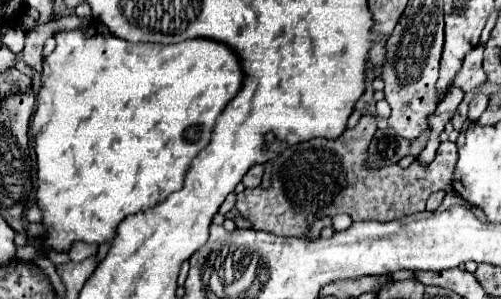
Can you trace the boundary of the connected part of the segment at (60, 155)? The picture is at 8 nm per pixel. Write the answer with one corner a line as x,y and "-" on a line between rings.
82,29
76,31
60,31
56,33
56,49
44,59
42,67
42,87
38,93
38,107
32,117
32,135
34,135
34,151
38,159
38,205
44,213
44,225
48,229
46,243
58,251
66,251
70,243
84,241
84,243
106,243
112,241
116,235
118,223
132,213
144,211
154,203
166,199
172,191
178,191
184,183
188,167
196,159
196,155
210,143
210,135
218,115
224,107
236,97
244,83
244,69
234,53
226,43
218,43
214,39
186,39
182,43
130,43
120,39
112,33
94,33
84,35

